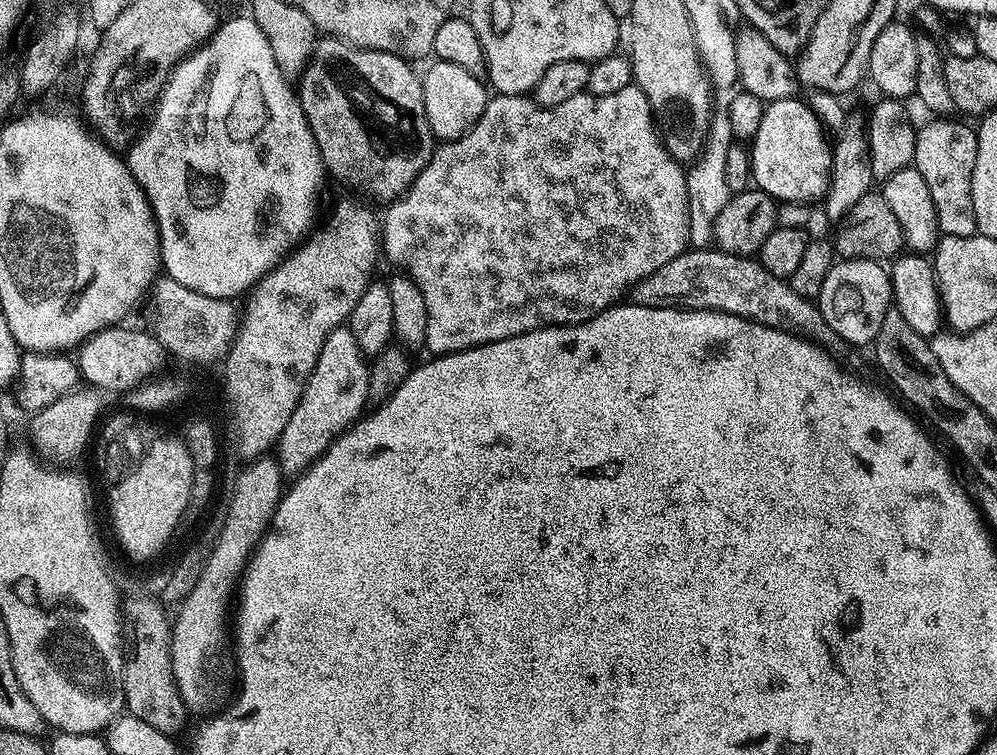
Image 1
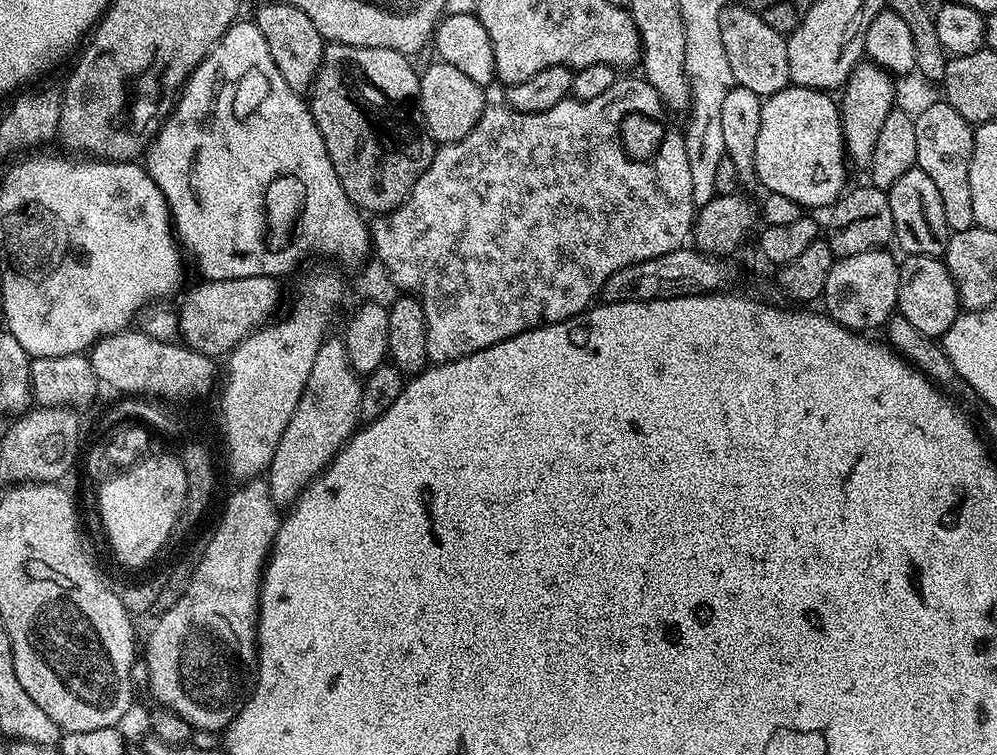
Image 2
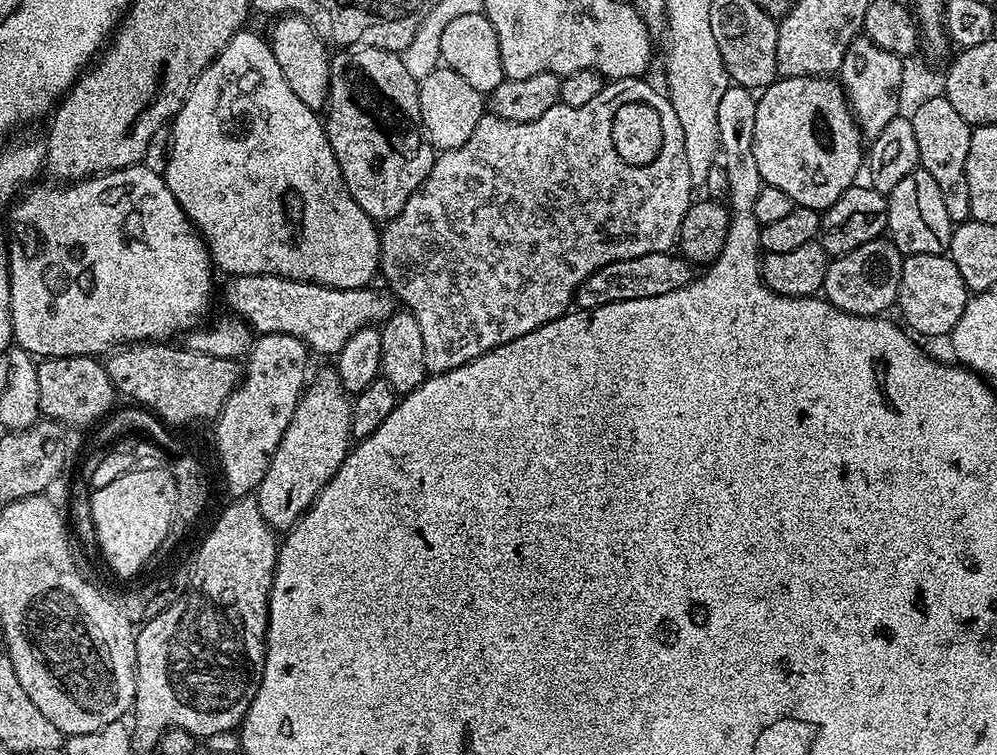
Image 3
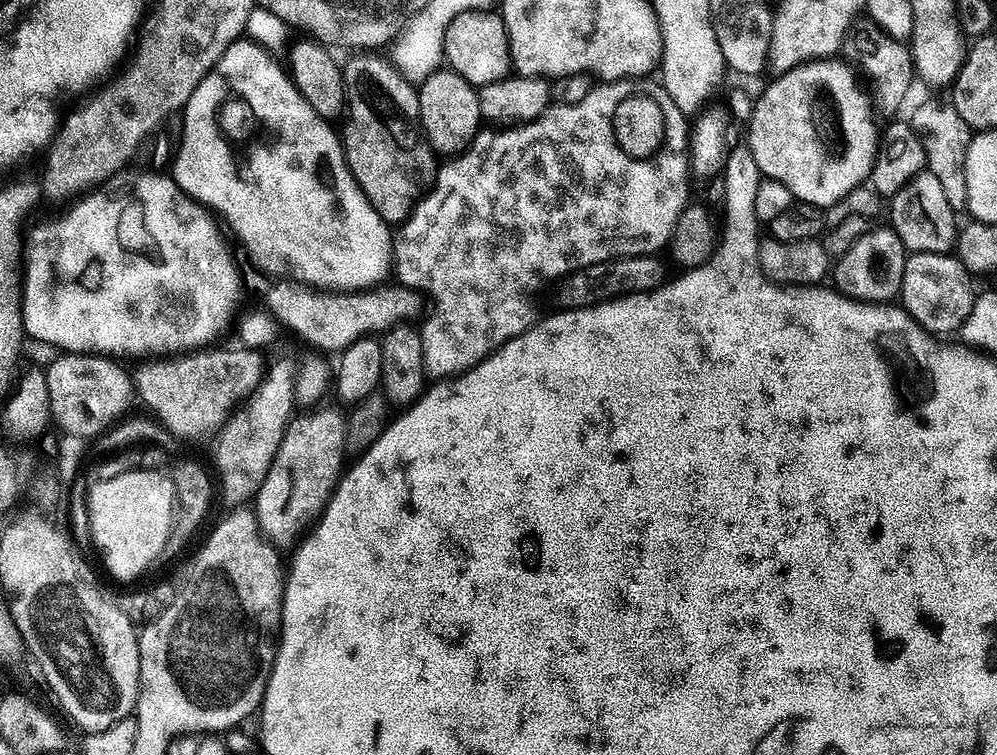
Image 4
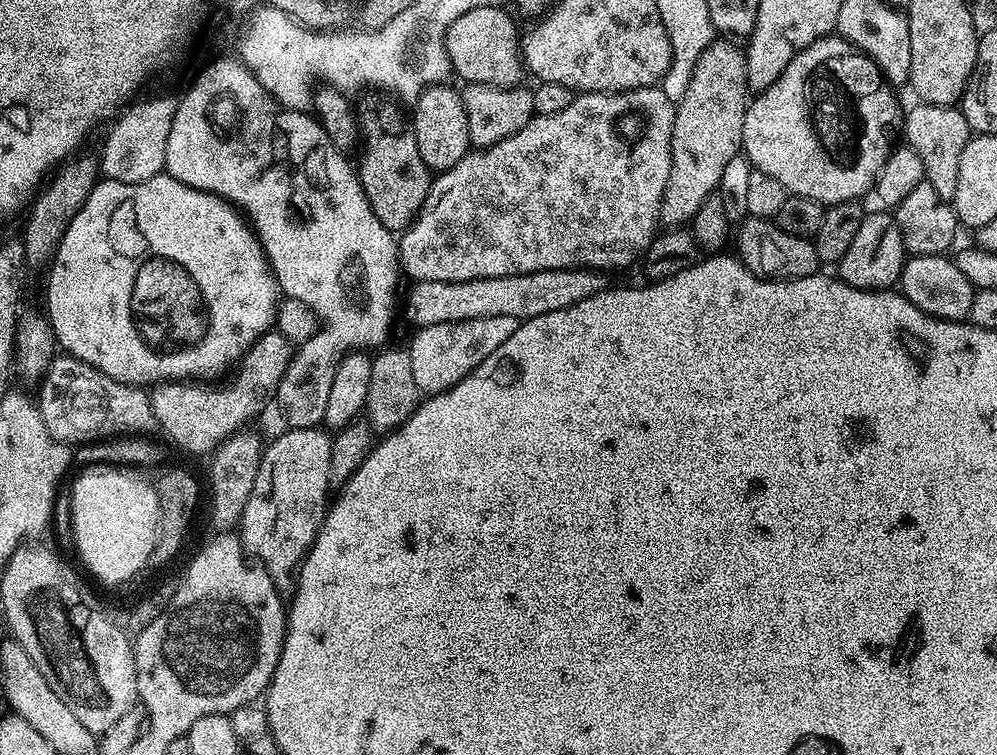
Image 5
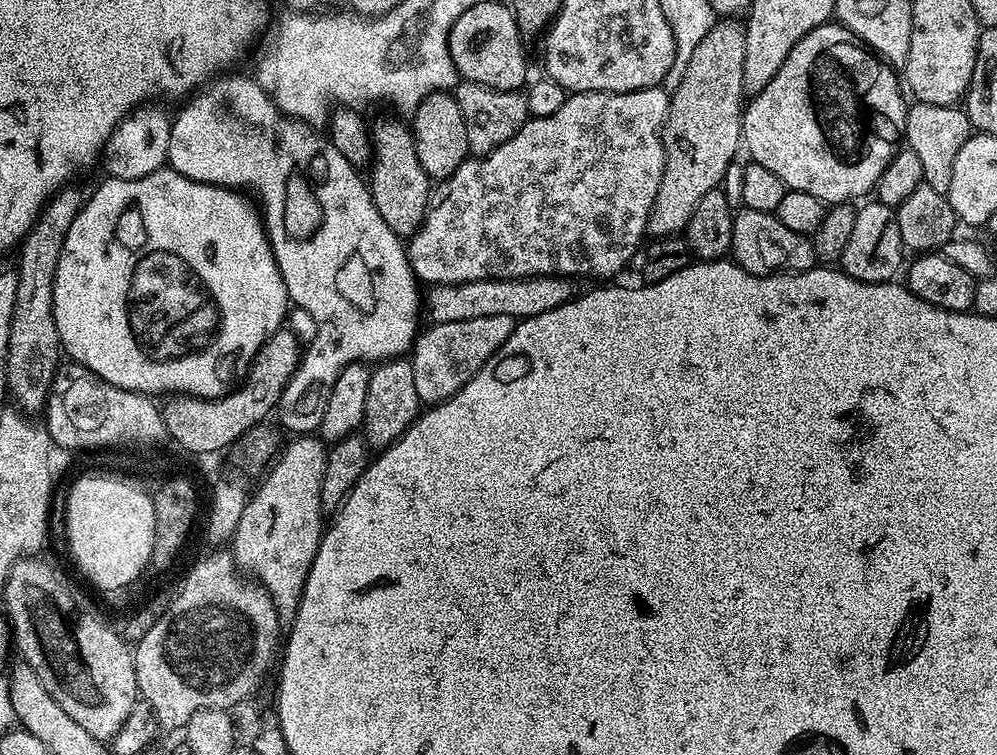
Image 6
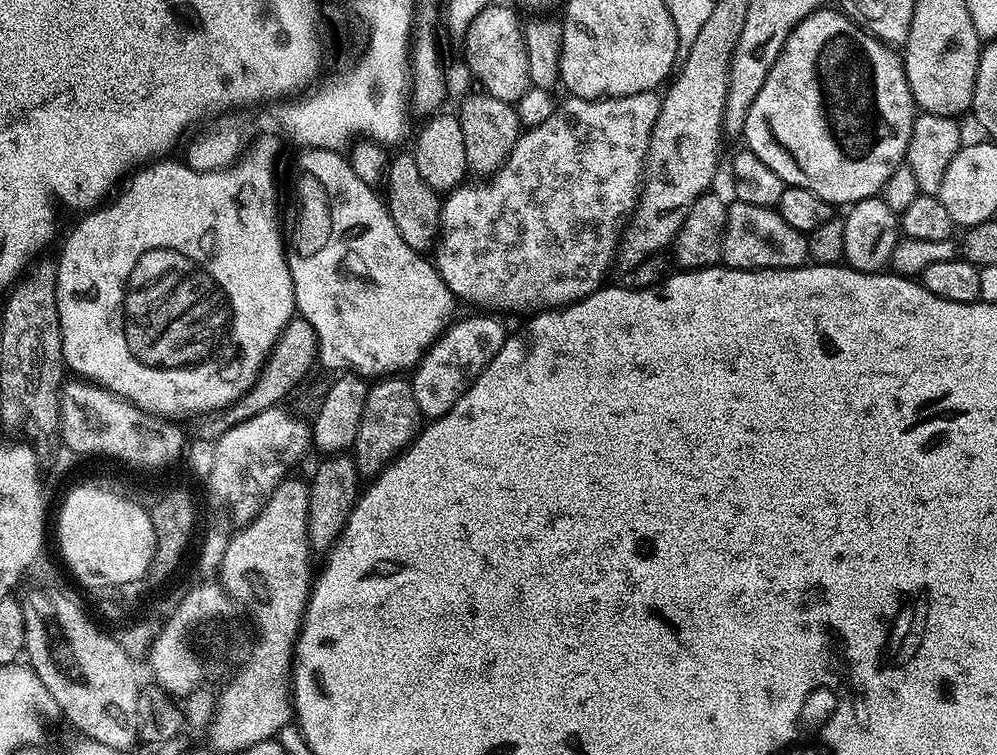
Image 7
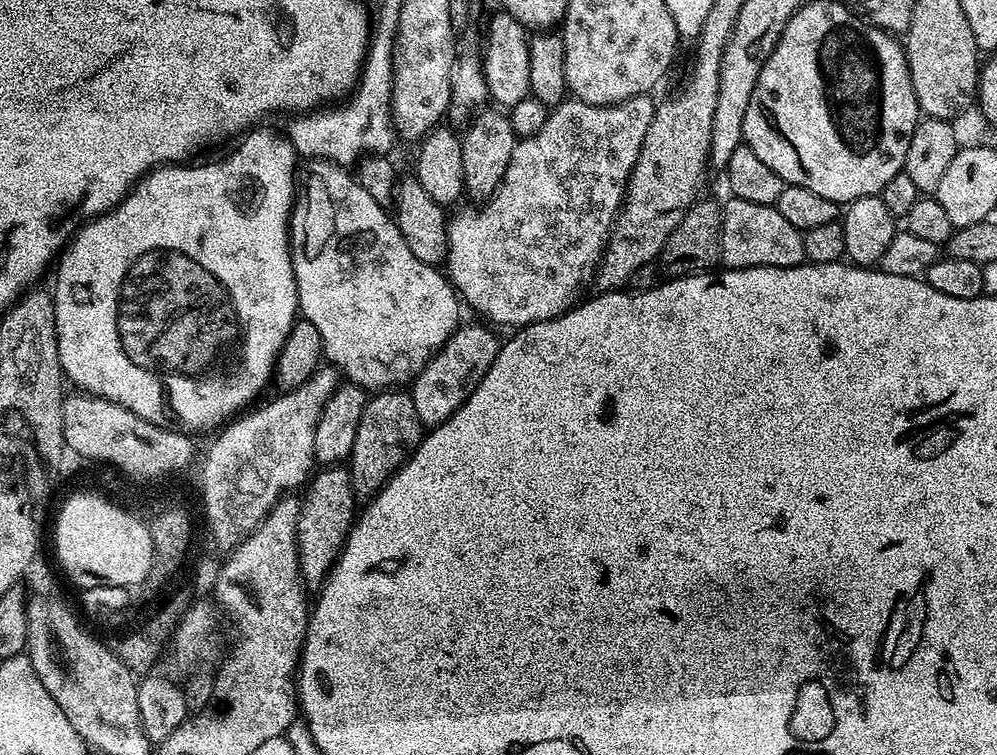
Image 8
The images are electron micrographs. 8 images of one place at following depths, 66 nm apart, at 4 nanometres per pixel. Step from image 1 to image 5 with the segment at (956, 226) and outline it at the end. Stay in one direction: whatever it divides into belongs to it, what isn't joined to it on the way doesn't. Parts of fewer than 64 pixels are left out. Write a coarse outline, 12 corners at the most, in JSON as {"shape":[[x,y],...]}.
{"shape":[[917,102],[903,139],[951,201],[973,130],[959,107]]}

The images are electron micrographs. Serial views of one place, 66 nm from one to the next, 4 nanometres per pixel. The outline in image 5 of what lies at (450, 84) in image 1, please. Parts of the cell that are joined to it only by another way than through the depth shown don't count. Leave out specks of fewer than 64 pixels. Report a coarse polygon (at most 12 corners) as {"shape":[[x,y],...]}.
{"shape":[[427,85],[410,112],[418,154],[433,173],[470,151],[463,95]]}

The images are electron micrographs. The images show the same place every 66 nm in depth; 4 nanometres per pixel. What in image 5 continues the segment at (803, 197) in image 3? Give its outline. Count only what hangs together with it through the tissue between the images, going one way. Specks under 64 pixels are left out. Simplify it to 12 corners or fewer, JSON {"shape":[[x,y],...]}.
{"shape":[[839,34],[751,97],[743,155],[793,196],[860,200],[902,116]]}

